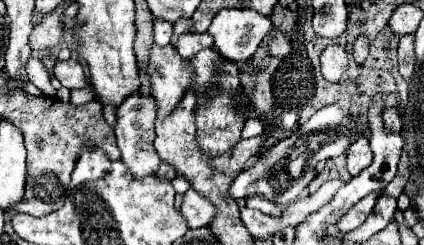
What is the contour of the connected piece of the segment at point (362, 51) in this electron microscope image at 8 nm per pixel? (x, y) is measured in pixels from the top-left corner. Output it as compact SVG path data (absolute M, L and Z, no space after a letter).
M361 35L355 39L355 47L353 47L353 59L357 65L361 65L369 55L369 41Z

